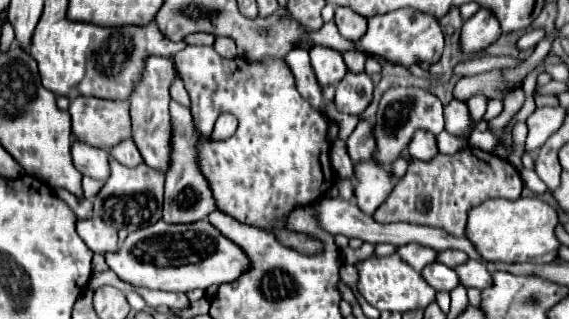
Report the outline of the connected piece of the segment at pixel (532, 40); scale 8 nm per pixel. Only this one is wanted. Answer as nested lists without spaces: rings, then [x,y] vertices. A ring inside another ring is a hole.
[[[534,29],[534,31],[528,31],[528,33],[524,33],[522,37],[520,37],[520,41],[518,41],[518,47],[520,49],[528,49],[528,47],[536,47],[538,45],[538,41],[540,39],[544,39],[544,29]]]

